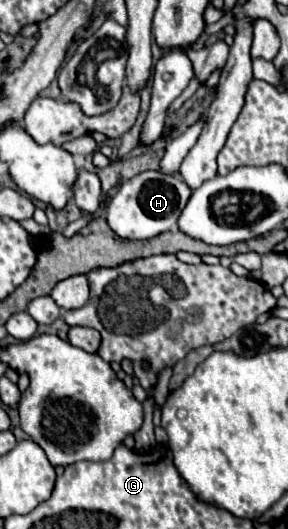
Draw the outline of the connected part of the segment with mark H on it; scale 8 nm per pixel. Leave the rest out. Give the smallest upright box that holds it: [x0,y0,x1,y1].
[106,170,192,240]

